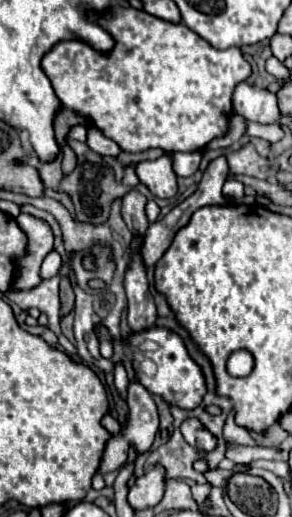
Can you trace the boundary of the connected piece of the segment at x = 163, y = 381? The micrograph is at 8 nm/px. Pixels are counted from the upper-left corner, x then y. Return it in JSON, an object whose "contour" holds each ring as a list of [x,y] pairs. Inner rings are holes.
{"contour":[[[154,325],[154,335],[152,331],[142,331],[142,333],[132,333],[130,339],[126,341],[126,347],[132,351],[134,355],[134,369],[138,373],[138,381],[152,393],[152,395],[160,395],[168,405],[176,405],[180,409],[196,409],[204,395],[206,395],[206,381],[204,381],[204,375],[202,375],[202,369],[196,365],[196,361],[188,355],[186,351],[186,345],[182,341],[182,337],[166,327],[156,327]],[[142,347],[148,347],[148,351],[152,351],[150,347],[158,347],[152,351],[152,363],[156,367],[154,375],[146,375],[140,367],[142,359],[140,357],[146,357],[142,353]]]}

